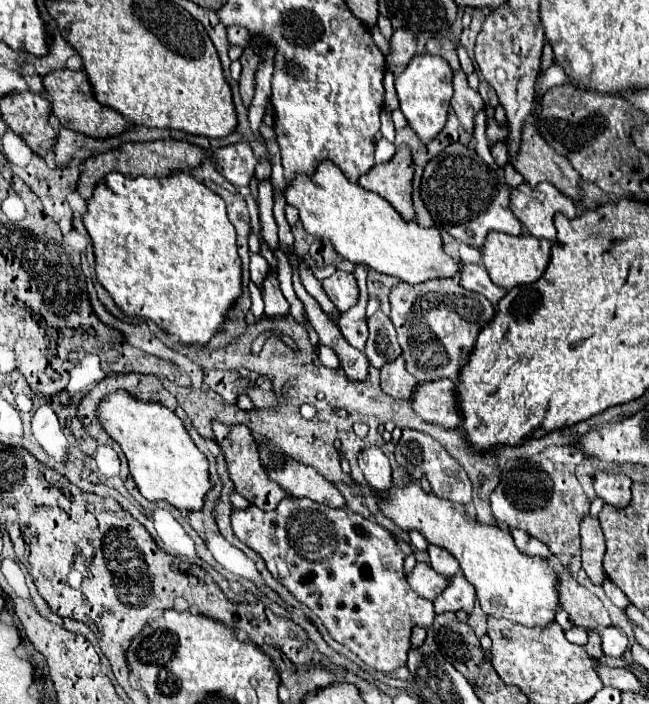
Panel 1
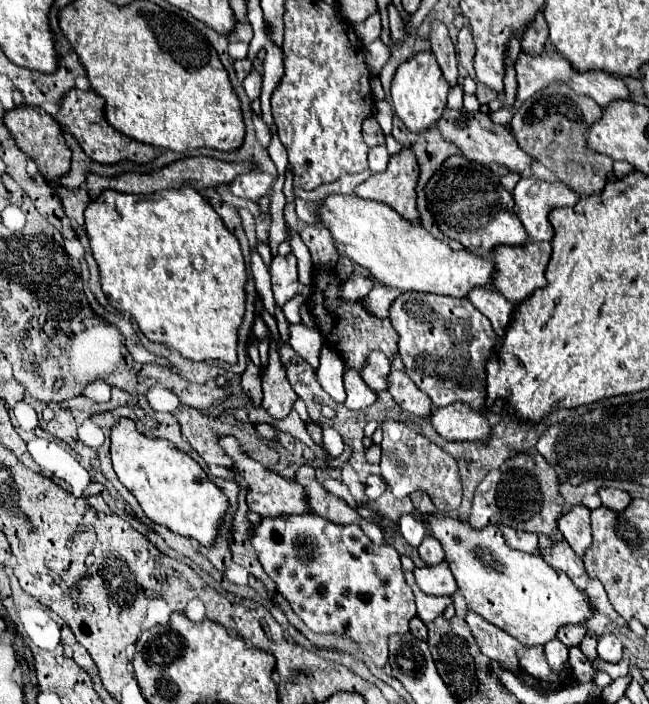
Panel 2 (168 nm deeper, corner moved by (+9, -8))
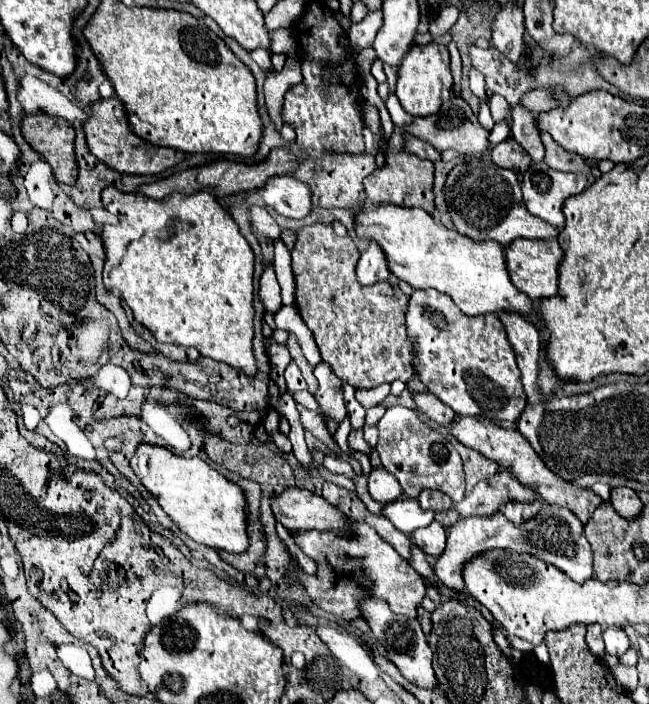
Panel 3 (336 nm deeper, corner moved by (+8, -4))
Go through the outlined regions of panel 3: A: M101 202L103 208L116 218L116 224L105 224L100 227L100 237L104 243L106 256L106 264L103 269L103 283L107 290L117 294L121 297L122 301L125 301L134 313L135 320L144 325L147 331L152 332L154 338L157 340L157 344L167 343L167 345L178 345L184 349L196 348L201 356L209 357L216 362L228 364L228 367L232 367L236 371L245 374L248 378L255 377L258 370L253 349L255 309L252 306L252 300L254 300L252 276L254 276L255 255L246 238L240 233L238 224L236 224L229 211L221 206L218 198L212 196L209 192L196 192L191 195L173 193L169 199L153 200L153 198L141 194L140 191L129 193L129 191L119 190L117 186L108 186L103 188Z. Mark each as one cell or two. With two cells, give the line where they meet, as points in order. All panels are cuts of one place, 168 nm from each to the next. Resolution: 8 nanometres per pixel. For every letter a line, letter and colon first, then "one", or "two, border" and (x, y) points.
A: one

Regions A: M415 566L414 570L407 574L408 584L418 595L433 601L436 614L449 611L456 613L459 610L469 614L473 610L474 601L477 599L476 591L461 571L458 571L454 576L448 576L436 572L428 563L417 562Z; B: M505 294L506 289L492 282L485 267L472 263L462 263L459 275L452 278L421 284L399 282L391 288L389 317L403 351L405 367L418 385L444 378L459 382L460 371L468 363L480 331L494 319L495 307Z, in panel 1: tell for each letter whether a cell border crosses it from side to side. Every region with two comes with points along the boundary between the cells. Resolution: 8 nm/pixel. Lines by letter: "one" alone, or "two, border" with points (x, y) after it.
A: two, border (451, 576), (450, 583), (432, 600)
B: two, border (459, 275), (460, 283), (466, 289), (483, 295), (494, 307)

